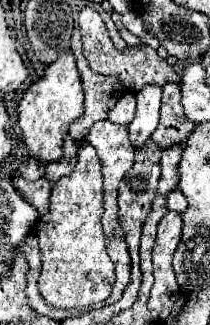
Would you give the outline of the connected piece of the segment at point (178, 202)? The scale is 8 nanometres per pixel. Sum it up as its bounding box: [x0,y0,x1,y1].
[167,189,187,213]

